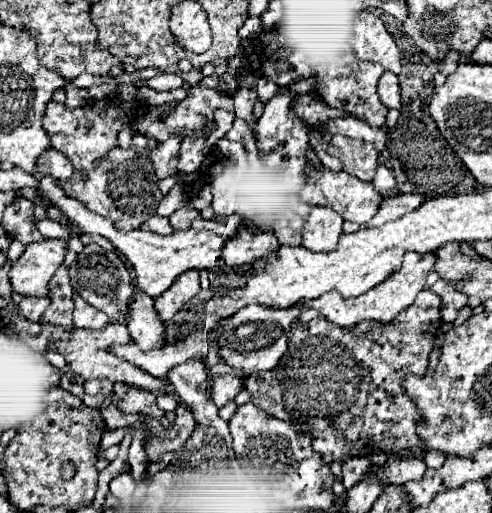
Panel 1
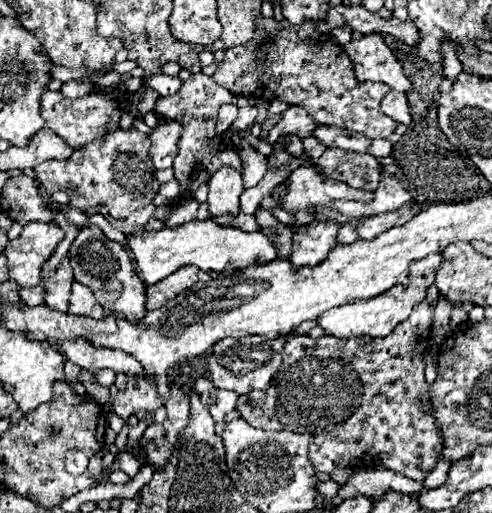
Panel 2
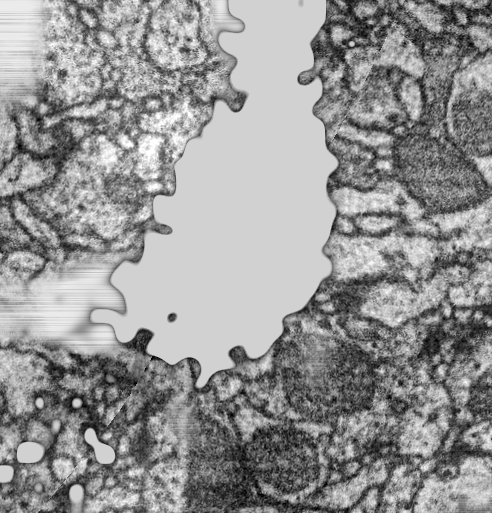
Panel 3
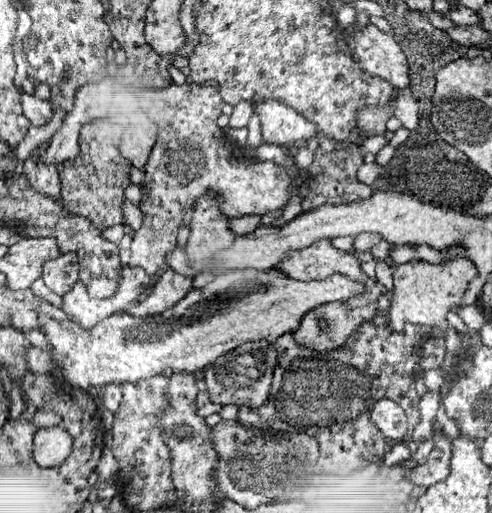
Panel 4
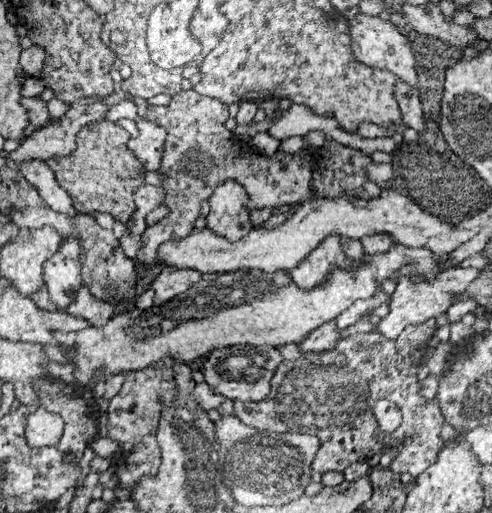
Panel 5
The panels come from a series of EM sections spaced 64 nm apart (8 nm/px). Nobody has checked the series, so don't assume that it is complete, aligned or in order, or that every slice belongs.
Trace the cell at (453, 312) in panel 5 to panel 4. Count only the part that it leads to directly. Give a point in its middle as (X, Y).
(491, 244)

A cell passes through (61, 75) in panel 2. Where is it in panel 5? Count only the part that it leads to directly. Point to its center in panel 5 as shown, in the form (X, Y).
(31, 59)

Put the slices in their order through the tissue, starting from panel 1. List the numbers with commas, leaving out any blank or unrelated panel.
1, 2, 3, 5, 4

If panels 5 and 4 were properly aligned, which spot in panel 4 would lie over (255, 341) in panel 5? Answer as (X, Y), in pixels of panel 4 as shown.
(258, 335)

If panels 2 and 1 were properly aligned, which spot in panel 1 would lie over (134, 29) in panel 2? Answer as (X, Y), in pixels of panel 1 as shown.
(128, 42)

